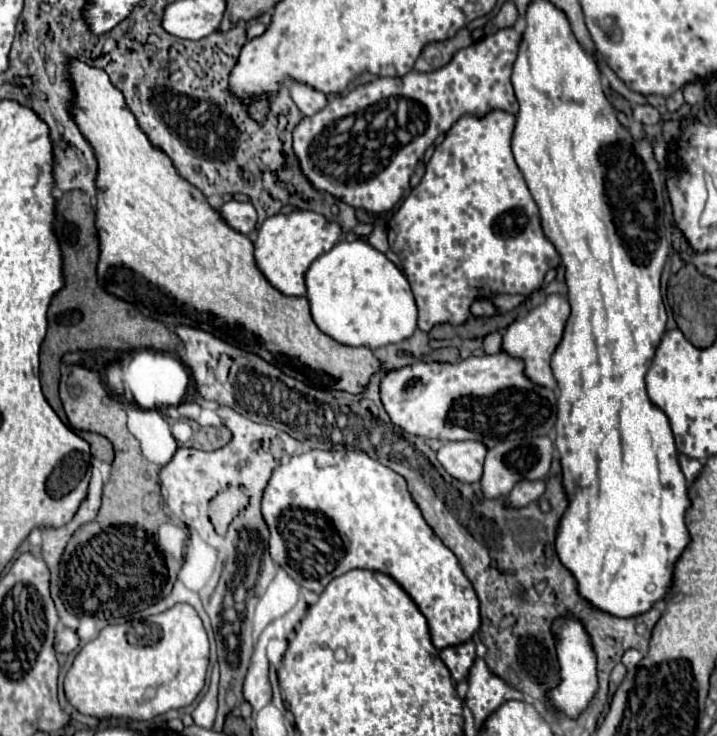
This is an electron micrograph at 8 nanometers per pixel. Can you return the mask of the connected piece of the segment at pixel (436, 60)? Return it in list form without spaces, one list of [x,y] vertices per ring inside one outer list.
[[[462,29],[454,39],[450,41],[440,41],[440,43],[430,43],[424,47],[422,55],[416,61],[416,71],[436,71],[438,67],[444,67],[450,63],[454,53],[462,47],[468,47],[472,43],[470,31]]]

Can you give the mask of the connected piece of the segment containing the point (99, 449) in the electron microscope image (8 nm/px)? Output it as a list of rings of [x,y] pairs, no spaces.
[[[76,431],[84,441],[90,443],[90,453],[94,459],[98,461],[106,461],[110,463],[114,459],[114,449],[112,449],[112,443],[102,437],[102,435],[96,435],[96,433],[86,433],[86,431]]]

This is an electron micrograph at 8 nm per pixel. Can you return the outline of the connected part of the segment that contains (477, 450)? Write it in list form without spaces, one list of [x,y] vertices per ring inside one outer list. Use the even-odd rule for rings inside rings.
[[[448,441],[436,453],[446,473],[462,483],[476,483],[482,477],[484,457],[486,447],[478,441]]]

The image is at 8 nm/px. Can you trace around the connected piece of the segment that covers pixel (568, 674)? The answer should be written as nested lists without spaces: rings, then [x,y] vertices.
[[[558,619],[552,631],[556,635],[556,651],[558,651],[558,661],[560,661],[560,685],[550,691],[550,705],[568,717],[578,717],[594,699],[596,689],[598,689],[596,655],[592,651],[590,637],[580,621]]]

